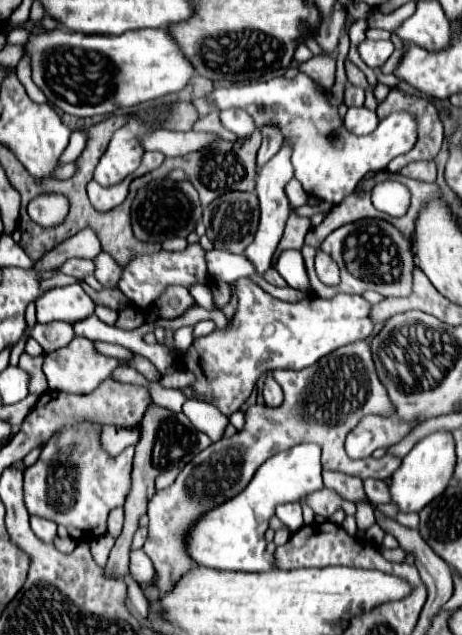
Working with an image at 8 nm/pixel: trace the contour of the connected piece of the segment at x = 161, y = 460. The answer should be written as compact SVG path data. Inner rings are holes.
M155 403L147 405L147 409L143 413L143 421L141 421L141 437L135 443L135 459L133 459L133 471L131 471L133 485L131 485L131 493L127 495L127 501L125 501L125 527L123 527L123 533L117 537L115 547L111 549L109 561L103 569L103 573L107 577L123 579L129 573L131 539L133 539L133 533L137 531L139 517L145 515L147 503L155 495L157 475L163 471L169 471L169 469L181 469L185 463L189 463L195 455L199 455L209 445L211 445L211 439L205 433L201 433L199 429L195 429L185 413L175 413L175 411L169 411Z

